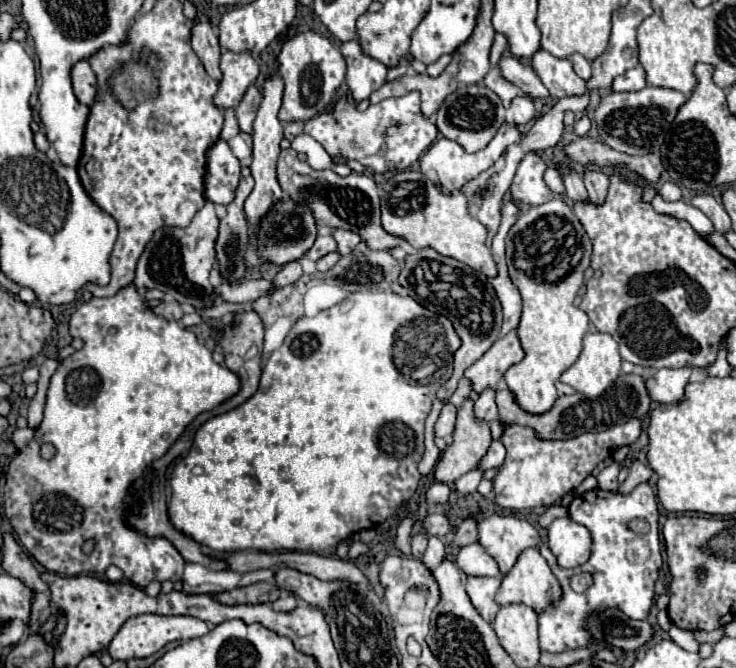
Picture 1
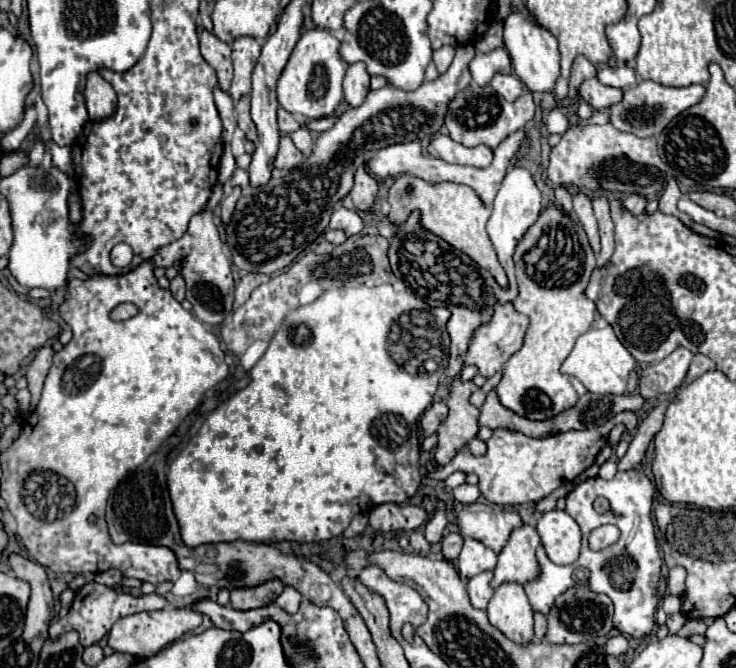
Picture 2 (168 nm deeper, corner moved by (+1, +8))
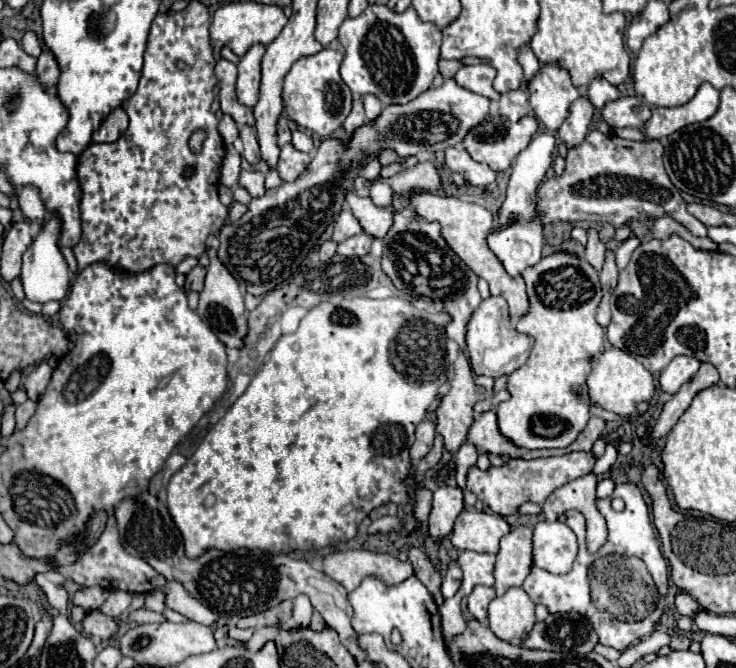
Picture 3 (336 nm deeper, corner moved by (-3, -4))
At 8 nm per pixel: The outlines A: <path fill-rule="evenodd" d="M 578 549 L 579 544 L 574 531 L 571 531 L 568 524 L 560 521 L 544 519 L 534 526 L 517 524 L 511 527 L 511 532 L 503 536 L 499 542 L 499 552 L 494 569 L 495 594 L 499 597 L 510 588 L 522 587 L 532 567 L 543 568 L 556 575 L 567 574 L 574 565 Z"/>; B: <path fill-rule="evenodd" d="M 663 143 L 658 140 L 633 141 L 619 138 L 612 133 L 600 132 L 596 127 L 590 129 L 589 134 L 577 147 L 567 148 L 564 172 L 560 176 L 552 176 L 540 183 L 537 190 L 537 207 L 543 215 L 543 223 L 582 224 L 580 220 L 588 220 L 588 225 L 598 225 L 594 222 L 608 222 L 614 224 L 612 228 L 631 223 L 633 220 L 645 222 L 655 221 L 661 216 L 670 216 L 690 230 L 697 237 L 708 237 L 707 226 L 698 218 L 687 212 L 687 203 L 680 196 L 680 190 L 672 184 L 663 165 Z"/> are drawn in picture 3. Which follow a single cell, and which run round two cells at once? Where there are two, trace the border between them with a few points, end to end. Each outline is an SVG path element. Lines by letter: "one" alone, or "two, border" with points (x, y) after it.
A: two, border (532, 526), (531, 559), (533, 566)
B: one

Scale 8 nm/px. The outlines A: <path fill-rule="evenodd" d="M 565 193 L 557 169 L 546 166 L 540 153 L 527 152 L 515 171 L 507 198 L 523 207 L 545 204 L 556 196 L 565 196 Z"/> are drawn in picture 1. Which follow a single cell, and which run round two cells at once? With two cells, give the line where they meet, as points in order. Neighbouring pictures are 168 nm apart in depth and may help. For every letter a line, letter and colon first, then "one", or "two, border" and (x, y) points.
A: two, border (548, 167), (543, 173), (543, 180), (557, 195)

